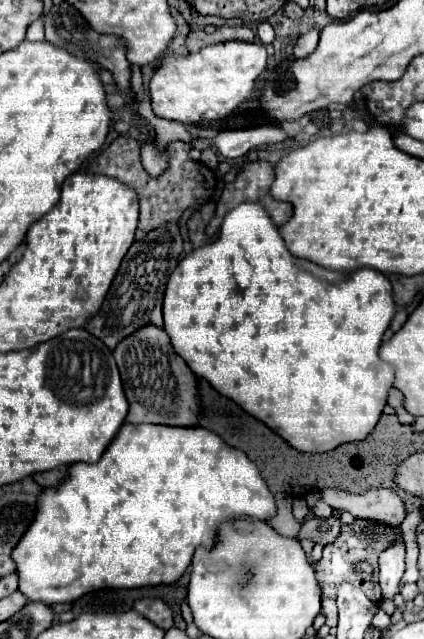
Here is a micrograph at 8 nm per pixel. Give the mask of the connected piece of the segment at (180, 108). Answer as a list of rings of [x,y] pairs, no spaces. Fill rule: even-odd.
[[[220,42],[196,54],[166,54],[150,80],[152,110],[158,118],[196,124],[232,114],[252,92],[256,78],[266,68],[266,48],[256,42]]]

